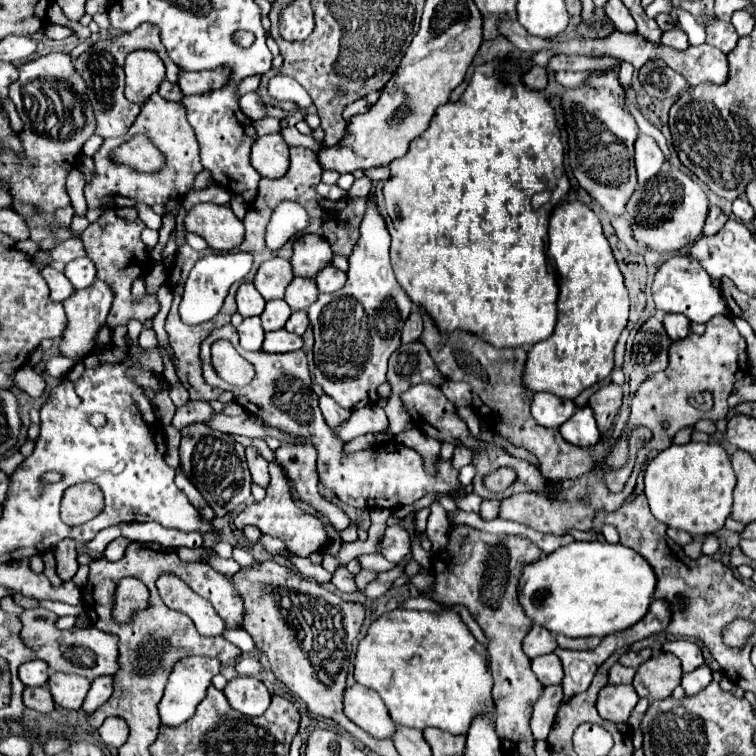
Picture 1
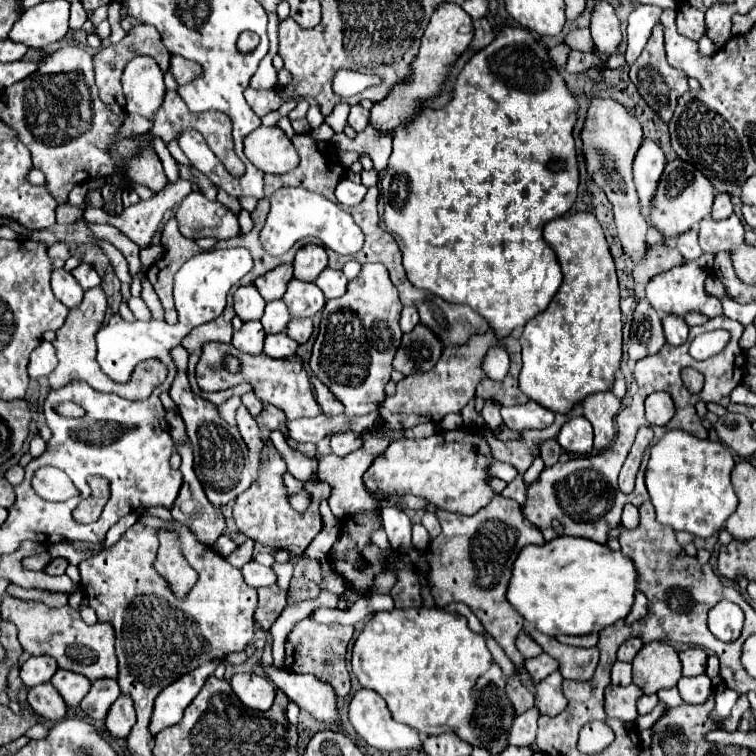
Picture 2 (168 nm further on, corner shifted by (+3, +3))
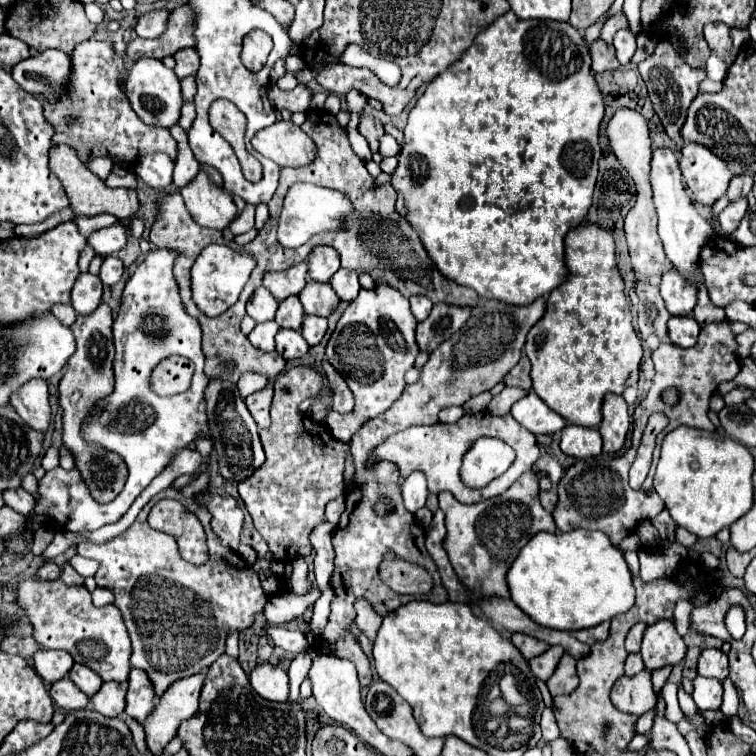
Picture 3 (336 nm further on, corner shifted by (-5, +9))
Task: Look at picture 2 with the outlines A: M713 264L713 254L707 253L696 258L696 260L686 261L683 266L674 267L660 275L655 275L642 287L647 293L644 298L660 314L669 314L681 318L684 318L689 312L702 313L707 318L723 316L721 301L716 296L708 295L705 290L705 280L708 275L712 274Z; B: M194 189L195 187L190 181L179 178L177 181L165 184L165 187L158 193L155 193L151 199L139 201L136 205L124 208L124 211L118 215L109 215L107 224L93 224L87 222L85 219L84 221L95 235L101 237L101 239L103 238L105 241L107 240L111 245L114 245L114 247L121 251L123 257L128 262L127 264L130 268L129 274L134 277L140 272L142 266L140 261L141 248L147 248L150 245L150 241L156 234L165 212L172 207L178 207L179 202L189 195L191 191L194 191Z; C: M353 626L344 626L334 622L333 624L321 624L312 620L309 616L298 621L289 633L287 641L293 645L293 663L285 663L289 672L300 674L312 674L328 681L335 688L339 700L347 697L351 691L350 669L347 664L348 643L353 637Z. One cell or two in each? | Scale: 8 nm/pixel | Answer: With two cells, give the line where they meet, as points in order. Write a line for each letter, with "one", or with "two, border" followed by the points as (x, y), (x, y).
A: one
B: two, border (107, 224), (109, 223), (116, 227), (140, 248)
C: one

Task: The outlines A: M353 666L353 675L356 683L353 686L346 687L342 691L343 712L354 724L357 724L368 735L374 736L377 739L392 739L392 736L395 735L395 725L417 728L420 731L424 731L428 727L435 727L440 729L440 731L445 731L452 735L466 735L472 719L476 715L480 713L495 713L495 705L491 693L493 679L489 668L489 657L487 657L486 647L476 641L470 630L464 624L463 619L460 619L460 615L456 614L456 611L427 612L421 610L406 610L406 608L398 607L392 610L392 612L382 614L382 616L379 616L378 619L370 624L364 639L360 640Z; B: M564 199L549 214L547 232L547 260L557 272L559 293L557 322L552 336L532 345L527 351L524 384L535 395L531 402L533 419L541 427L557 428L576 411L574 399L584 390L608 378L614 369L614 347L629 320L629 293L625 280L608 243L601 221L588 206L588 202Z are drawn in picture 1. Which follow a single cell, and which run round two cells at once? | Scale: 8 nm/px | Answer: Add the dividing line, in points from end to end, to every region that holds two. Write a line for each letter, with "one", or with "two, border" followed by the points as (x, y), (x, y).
A: two, border (356, 681), (371, 687), (376, 692), (385, 705), (387, 714), (395, 724)
B: two, border (535, 393), (537, 391), (550, 391), (561, 398), (573, 400)

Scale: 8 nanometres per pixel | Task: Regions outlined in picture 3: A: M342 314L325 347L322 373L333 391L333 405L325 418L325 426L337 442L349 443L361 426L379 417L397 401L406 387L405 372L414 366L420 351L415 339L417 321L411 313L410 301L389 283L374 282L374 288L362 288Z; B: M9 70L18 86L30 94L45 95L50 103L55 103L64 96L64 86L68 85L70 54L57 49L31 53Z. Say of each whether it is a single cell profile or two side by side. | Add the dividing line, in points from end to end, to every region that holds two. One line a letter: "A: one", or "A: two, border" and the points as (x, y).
A: two, border (324, 358), (340, 374), (353, 396), (353, 405), (348, 412), (339, 413), (331, 411)
B: one

